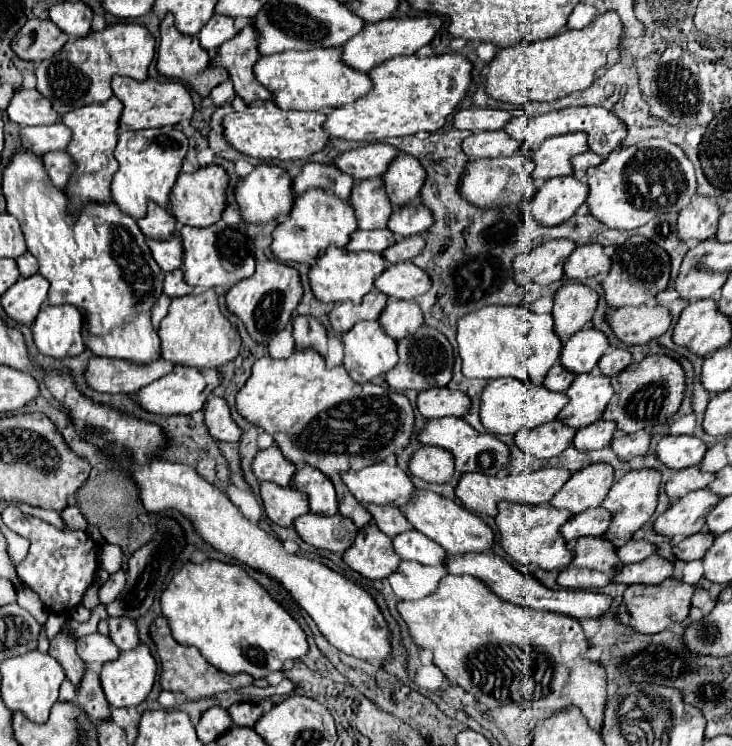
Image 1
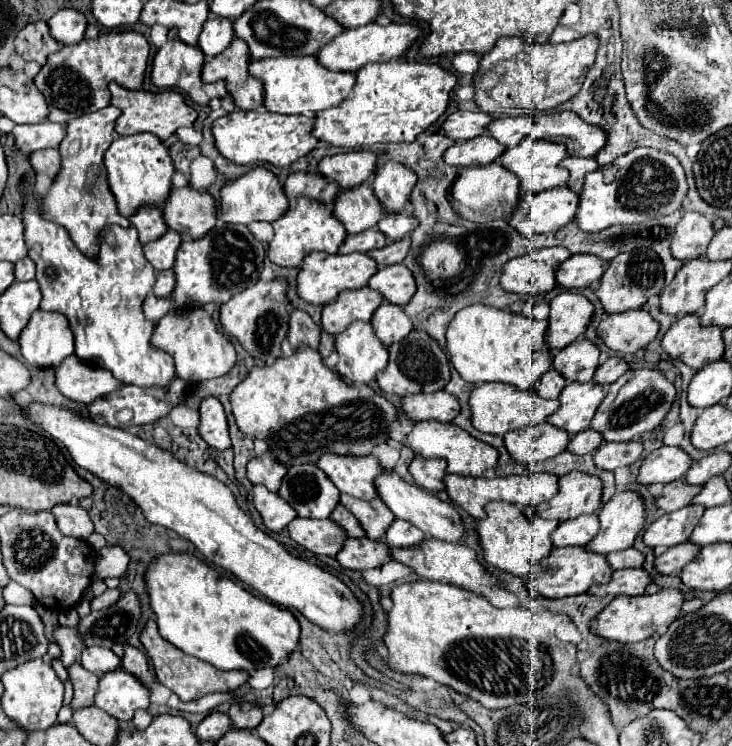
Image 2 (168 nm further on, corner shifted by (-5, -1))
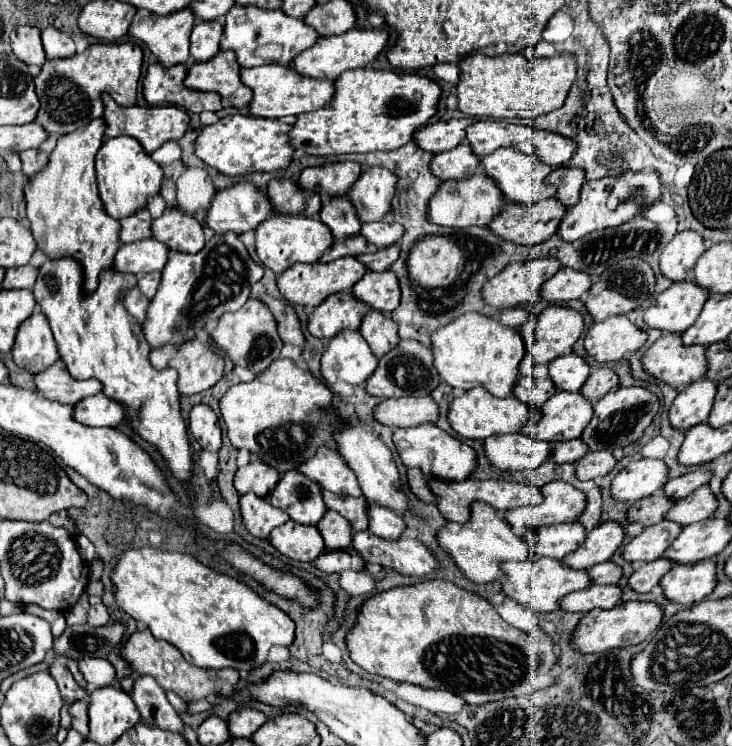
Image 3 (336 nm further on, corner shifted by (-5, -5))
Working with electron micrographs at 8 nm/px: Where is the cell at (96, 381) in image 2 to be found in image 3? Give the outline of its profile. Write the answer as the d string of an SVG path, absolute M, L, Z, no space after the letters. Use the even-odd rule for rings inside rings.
M57 360L47 370L35 374L33 382L37 392L41 392L47 400L69 406L75 406L77 400L85 396L101 392L101 384L97 384L97 380L73 380L69 372L65 372L65 364L61 364L61 360Z

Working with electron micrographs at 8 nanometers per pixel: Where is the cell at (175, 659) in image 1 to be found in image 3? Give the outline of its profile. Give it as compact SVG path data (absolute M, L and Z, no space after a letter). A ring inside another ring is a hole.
M149 630L131 634L129 640L125 642L125 646L121 648L121 658L129 664L129 668L135 674L139 674L139 676L143 676L143 674L153 676L163 690L173 690L185 702L201 700L201 698L207 698L207 696L221 694L221 690L223 690L225 684L235 686L239 682L239 672L233 670L233 668L205 670L205 668L199 668L199 666L189 664L173 644L169 644L165 640L153 638L153 634Z

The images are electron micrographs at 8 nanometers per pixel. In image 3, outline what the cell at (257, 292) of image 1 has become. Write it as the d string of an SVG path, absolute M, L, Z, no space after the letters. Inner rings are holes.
M249 298L237 312L227 312L225 316L221 316L215 330L211 332L211 338L219 348L225 350L235 366L245 366L255 374L261 374L273 360L277 360L283 348L271 312L265 310L265 306L255 298Z

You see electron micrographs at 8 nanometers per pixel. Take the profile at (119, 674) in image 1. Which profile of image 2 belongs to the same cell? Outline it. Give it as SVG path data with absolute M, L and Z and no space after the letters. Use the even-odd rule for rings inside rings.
M117 668L101 676L95 706L109 712L121 722L133 718L137 708L149 706L149 688L131 672Z

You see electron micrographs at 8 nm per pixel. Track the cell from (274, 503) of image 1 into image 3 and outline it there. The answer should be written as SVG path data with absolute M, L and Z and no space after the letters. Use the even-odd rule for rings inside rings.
M243 494L239 500L243 524L249 534L255 538L267 538L273 528L285 524L289 520L287 512L273 508L267 498L259 498L257 494Z

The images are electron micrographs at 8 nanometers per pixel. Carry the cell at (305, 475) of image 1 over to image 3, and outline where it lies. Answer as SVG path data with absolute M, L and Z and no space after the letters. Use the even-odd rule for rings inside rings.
M289 470L271 492L269 502L289 514L299 524L317 524L327 512L321 490L313 480L301 476L297 470Z

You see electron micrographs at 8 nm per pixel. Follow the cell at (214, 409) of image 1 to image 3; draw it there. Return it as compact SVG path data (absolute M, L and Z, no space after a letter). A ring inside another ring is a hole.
M197 404L191 408L189 430L203 450L217 452L221 448L221 428L215 412L209 406Z

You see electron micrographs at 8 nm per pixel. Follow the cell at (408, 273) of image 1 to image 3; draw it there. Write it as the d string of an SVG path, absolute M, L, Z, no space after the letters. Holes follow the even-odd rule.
M391 270L365 272L365 276L353 286L351 292L357 300L365 300L367 306L385 314L391 314L401 300L399 282Z

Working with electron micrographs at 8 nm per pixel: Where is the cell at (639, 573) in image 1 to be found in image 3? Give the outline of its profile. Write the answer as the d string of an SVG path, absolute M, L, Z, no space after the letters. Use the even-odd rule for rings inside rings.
M611 584L611 586L591 586L581 592L571 592L569 596L565 596L565 600L561 600L559 608L565 612L583 612L585 614L595 608L609 610L617 604L621 604L621 590L619 590L619 586Z

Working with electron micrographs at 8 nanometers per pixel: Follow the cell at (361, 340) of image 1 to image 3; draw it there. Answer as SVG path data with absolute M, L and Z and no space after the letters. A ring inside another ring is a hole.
M339 332L331 338L321 356L321 376L329 382L347 382L363 386L365 380L375 372L379 360L369 352L365 338L353 332Z

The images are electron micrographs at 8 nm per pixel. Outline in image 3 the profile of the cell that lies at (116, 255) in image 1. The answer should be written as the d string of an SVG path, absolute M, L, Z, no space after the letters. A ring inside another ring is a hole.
M61 258L49 260L39 268L37 284L33 288L37 304L51 322L59 358L75 380L99 380L103 384L101 392L123 406L125 422L159 450L173 478L189 484L193 476L193 454L187 438L187 424L179 410L179 374L173 368L155 370L149 364L151 348L141 332L141 324L133 320L121 304L125 290L137 284L137 276L133 276L133 284L127 284L127 276L109 268L101 274L99 288L87 296L81 292L81 280L79 264L73 258Z

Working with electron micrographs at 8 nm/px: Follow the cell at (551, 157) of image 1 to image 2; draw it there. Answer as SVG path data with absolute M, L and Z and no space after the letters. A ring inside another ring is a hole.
M526 136L517 146L505 150L501 164L519 176L525 190L541 192L567 184L569 174L559 166L567 156L569 152L563 144L549 140L532 141Z

